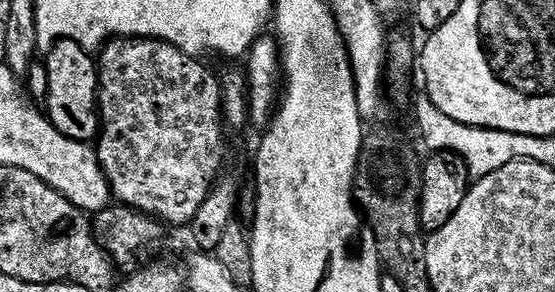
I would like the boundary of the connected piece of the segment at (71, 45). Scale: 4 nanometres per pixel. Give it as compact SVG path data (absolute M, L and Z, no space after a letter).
M58 40L47 56L47 108L45 115L51 125L65 138L91 142L101 131L99 115L99 69L88 49L72 40Z

